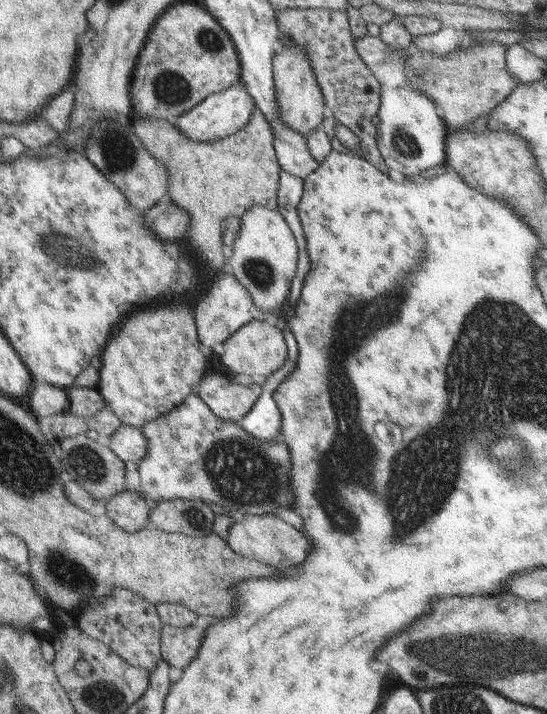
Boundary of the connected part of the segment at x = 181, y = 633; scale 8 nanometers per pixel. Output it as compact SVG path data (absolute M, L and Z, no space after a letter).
M206 621L205 628L199 629L192 625L179 624L165 625L163 631L164 658L176 668L188 668L201 654L205 642L206 628L212 622Z

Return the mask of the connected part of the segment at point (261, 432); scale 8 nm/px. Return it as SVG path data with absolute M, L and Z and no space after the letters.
M260 392L258 402L238 422L243 429L260 440L281 440L283 416L270 392Z

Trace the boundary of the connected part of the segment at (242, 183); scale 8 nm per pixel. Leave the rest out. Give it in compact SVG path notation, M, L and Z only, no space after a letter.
M255 106L254 116L246 127L216 142L197 141L188 137L175 121L138 117L136 110L132 124L149 151L169 166L169 198L193 214L188 244L204 266L214 266L218 274L214 276L215 281L224 272L231 271L231 253L225 246L225 220L230 215L244 216L254 205L278 208L282 168L273 149L273 137L265 116Z

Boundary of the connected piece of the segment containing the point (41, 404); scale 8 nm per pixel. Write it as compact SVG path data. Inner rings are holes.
M37 379L31 408L39 419L44 416L54 416L54 414L69 412L73 408L71 398L67 389Z

